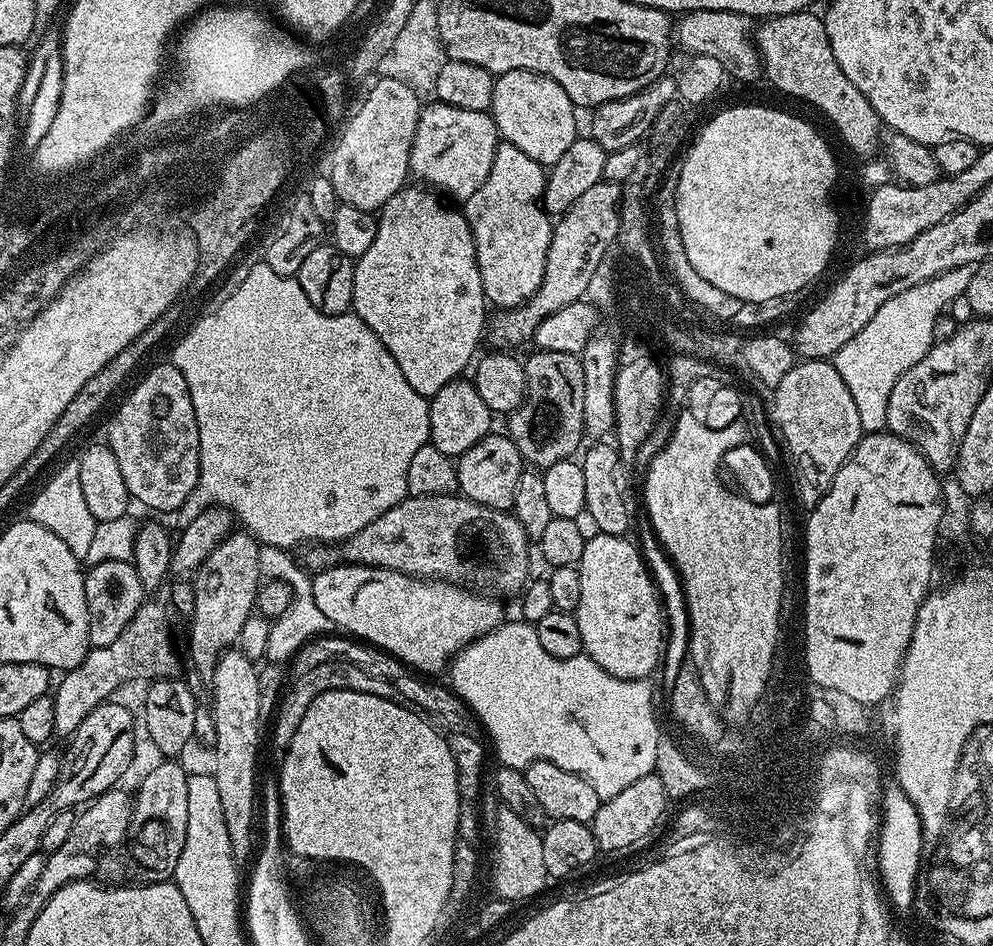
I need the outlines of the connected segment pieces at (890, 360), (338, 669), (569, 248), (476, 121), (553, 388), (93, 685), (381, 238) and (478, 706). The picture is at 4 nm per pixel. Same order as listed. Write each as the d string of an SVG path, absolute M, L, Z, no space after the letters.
M971 267L955 268L926 282L910 286L910 290L894 294L894 298L882 302L882 306L878 306L878 314L874 314L874 318L870 318L870 322L866 322L866 326L862 326L862 330L858 330L858 334L854 334L854 338L850 338L850 342L846 342L846 346L842 346L842 350L836 352L834 357L836 369L838 374L842 374L842 382L846 382L846 390L850 390L850 395L854 397L854 406L858 410L858 419L862 422L865 434L887 429L886 405L890 403L890 390L894 390L898 378L902 378L902 374L906 374L906 370L910 370L914 362L918 362L931 350L938 336L936 319L939 318L940 311L943 313L952 299L966 292L972 271Z
M327 660L319 663L318 666L311 667L310 670L300 676L296 676L294 684L287 687L283 693L274 714L274 727L272 728L272 736L276 741L280 736L284 736L287 741L294 738L294 734L298 730L298 725L305 717L306 710L310 708L310 704L314 702L314 698L319 693L332 689L352 689L358 690L360 693L374 694L375 697L386 698L387 701L401 704L404 707L422 712L429 711L427 704L421 704L416 697L408 696L408 692L404 692L403 685L400 680L388 680L388 676L376 676L372 668L362 668L357 664L350 663L346 660Z
M600 180L570 210L555 221L552 230L550 250L546 254L546 270L542 286L528 300L516 308L509 308L499 313L496 320L496 336L508 344L520 344L523 340L531 341L536 335L536 328L547 316L585 299L586 288L593 278L599 264L609 255L608 250L615 245L620 224L622 197L621 185Z
M439 102L425 103L420 109L418 130L414 134L414 142L410 150L408 171L413 177L417 176L421 185L443 194L445 197L453 196L456 202L463 202L474 194L486 182L490 174L490 166L494 166L494 154L498 143L496 123L492 121L488 112L475 112L462 110L458 106L441 104Z
M532 350L528 360L523 361L523 366L524 400L507 417L508 428L506 428L506 434L514 442L514 446L518 446L521 461L528 463L529 460L532 463L529 465L543 470L554 466L554 462L573 459L581 447L580 439L585 439L582 362L579 355L574 352L562 354L561 352Z
M152 598L145 599L142 607L139 608L138 612L134 614L134 618L130 620L126 624L126 629L122 630L122 633L118 636L118 638L114 642L110 642L109 646L98 647L89 649L89 652L83 662L79 663L78 666L74 668L67 669L61 676L63 676L62 680L59 682L57 688L55 685L52 697L54 702L54 724L55 730L59 737L64 736L63 738L71 737L72 732L78 728L81 724L82 719L86 716L86 714L90 714L90 711L94 710L98 705L105 703L120 686L124 685L126 682L130 680L144 680L143 682L151 682L155 679L163 679L166 675L169 675L169 672L174 666L174 658L172 656L172 642L170 640L170 622L168 620L168 612L170 613L169 607L167 603L162 602L154 602Z
M424 186L415 187L401 188L398 194L394 194L394 198L387 200L383 208L379 209L374 242L370 242L370 250L366 250L366 254L359 256L354 264L354 294L352 295L351 311L358 318L362 318L362 322L366 322L366 326L370 326L370 330L374 330L374 334L378 334L382 346L386 346L386 350L390 350L390 354L394 354L394 362L398 362L398 370L402 370L406 382L410 382L410 386L414 386L414 390L418 390L418 394L431 398L434 394L438 394L438 390L442 390L442 386L446 386L446 382L457 379L463 373L460 371L468 363L468 367L473 363L474 357L477 355L476 347L479 346L480 339L484 336L486 301L482 290L482 274L478 270L476 261L474 238L463 211L459 207L447 208L443 204L445 201L435 191Z
M505 622L493 632L479 636L450 665L451 691L463 703L465 700L484 723L499 763L505 768L523 770L539 760L554 762L554 766L586 778L602 802L614 798L614 794L626 790L638 778L653 775L662 729L656 721L656 704L652 701L649 681L614 678L614 674L606 674L598 662L583 654L565 660L554 658L554 654L542 650L535 627L528 622L519 623Z

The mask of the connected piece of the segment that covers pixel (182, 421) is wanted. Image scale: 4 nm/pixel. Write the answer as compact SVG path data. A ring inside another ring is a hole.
M165 362L152 368L132 388L132 393L120 404L120 409L108 424L106 443L118 458L122 478L126 478L128 495L133 501L145 504L156 512L175 513L190 498L200 473L200 443L198 442L198 418L194 414L194 402L190 402L190 390L186 378L175 364Z

